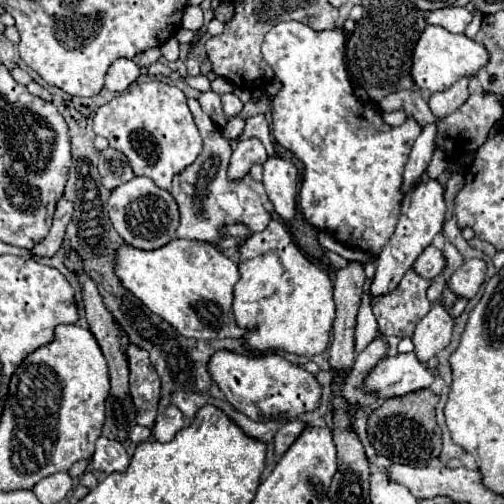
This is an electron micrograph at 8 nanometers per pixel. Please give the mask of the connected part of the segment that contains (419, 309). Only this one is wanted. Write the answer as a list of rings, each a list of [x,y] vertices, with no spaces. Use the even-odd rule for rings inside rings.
[[[408,270],[396,290],[372,296],[372,310],[384,336],[412,336],[416,324],[428,314],[432,304],[426,298],[430,280],[422,278],[414,270]]]

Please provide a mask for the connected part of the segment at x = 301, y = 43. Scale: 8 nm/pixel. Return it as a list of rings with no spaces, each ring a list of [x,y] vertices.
[[[278,22],[266,34],[262,56],[282,82],[282,90],[272,106],[272,136],[304,164],[298,200],[304,218],[348,248],[378,254],[394,234],[402,204],[402,170],[408,160],[408,150],[422,128],[414,120],[406,120],[400,128],[392,128],[382,122],[372,102],[362,102],[354,96],[344,64],[344,42],[342,30],[316,32],[300,22]]]

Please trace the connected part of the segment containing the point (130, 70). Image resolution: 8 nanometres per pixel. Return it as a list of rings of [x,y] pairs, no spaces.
[[[120,58],[116,60],[110,68],[108,68],[108,74],[106,74],[106,88],[110,92],[124,92],[128,90],[130,84],[134,84],[136,80],[140,78],[140,68],[128,60],[128,58]]]

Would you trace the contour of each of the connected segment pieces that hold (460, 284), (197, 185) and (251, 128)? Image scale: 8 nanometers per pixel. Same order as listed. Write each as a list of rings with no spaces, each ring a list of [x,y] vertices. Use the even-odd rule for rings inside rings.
[[[466,260],[448,280],[448,288],[458,298],[474,298],[486,276],[486,264],[482,260]]]
[[[194,98],[188,100],[188,106],[200,130],[200,136],[204,138],[204,150],[196,158],[196,162],[180,172],[180,176],[176,176],[176,180],[172,182],[170,194],[180,208],[180,226],[176,230],[176,238],[200,240],[218,246],[224,238],[224,228],[230,224],[244,224],[250,232],[262,232],[270,222],[270,214],[262,206],[266,200],[262,182],[256,182],[250,174],[240,180],[228,178],[228,164],[232,156],[230,142],[222,136],[220,128],[210,120],[210,116]],[[184,182],[188,184],[188,192],[184,192]]]
[[[258,114],[258,116],[254,116],[254,118],[248,118],[248,120],[246,120],[246,128],[244,128],[244,132],[240,134],[240,138],[250,138],[250,136],[260,138],[260,140],[262,140],[262,144],[266,146],[268,154],[270,154],[270,156],[276,156],[276,150],[274,150],[274,146],[272,146],[270,128],[268,128],[268,122],[266,122],[264,114]]]

